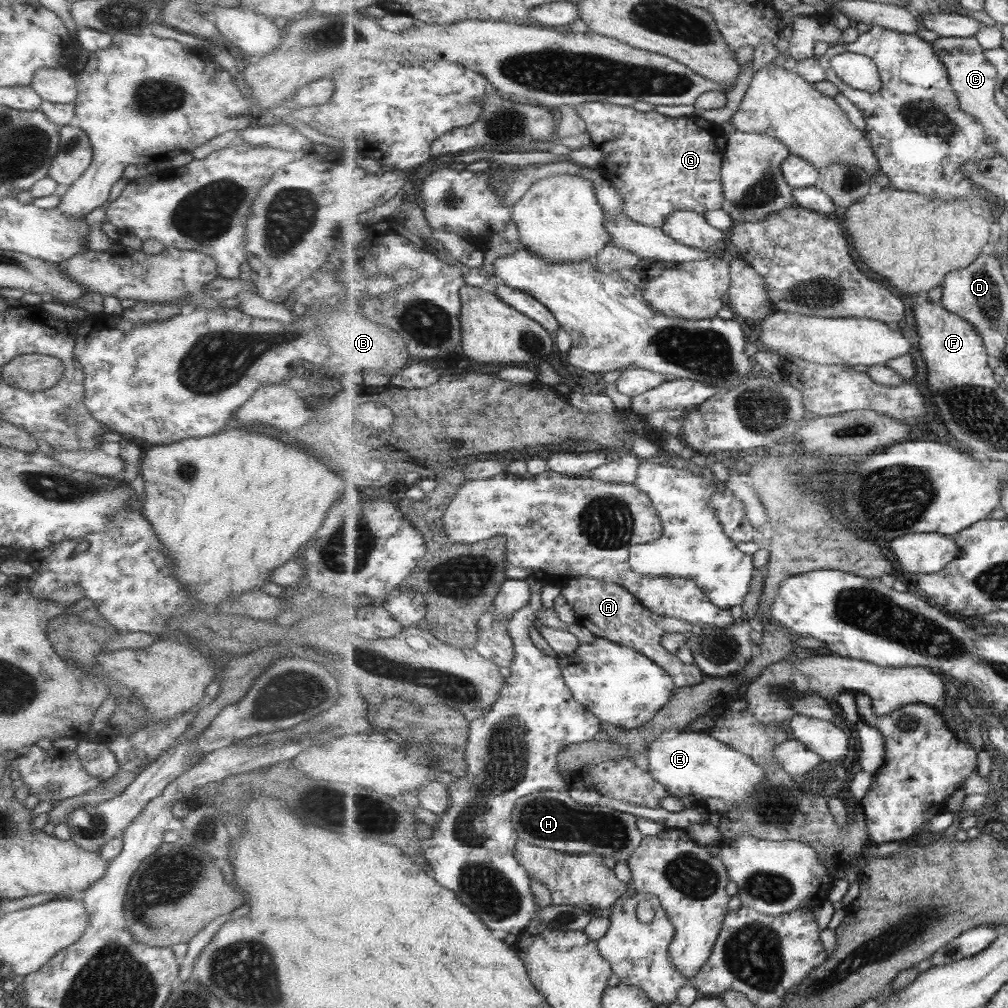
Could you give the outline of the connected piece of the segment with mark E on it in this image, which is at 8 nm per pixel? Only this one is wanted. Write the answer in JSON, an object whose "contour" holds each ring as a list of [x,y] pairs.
{"contour":[[[683,730],[671,739],[658,736],[645,753],[649,757],[649,772],[654,779],[666,785],[671,795],[684,801],[691,796],[691,799],[705,802],[707,798],[721,798],[726,804],[737,804],[752,796],[766,780],[763,765],[709,732]]]}

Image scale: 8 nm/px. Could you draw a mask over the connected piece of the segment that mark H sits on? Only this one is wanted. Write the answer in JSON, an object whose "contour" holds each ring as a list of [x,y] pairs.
{"contour":[[[539,791],[518,799],[512,818],[518,836],[525,843],[563,853],[596,853],[615,861],[629,860],[644,840],[634,814],[609,806],[585,806],[565,791]]]}

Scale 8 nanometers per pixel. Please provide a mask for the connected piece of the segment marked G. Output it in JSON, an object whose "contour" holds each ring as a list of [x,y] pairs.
{"contour":[[[584,102],[583,104],[575,105],[574,110],[581,117],[582,124],[585,124],[588,134],[591,138],[591,144],[598,147],[601,152],[607,155],[607,160],[601,164],[600,168],[606,171],[607,178],[615,184],[615,188],[620,192],[623,197],[624,213],[633,220],[644,224],[645,226],[652,226],[657,228],[663,228],[666,223],[667,217],[674,212],[681,211],[695,211],[700,213],[706,213],[710,210],[719,210],[723,208],[724,200],[724,188],[722,183],[722,164],[725,159],[725,146],[728,143],[727,140],[727,128],[725,126],[720,127],[715,124],[711,124],[708,128],[701,128],[693,122],[694,115],[684,116],[681,118],[671,118],[664,114],[659,114],[654,110],[649,112],[640,112],[633,107],[619,106],[618,104],[611,104],[606,102]]]}

